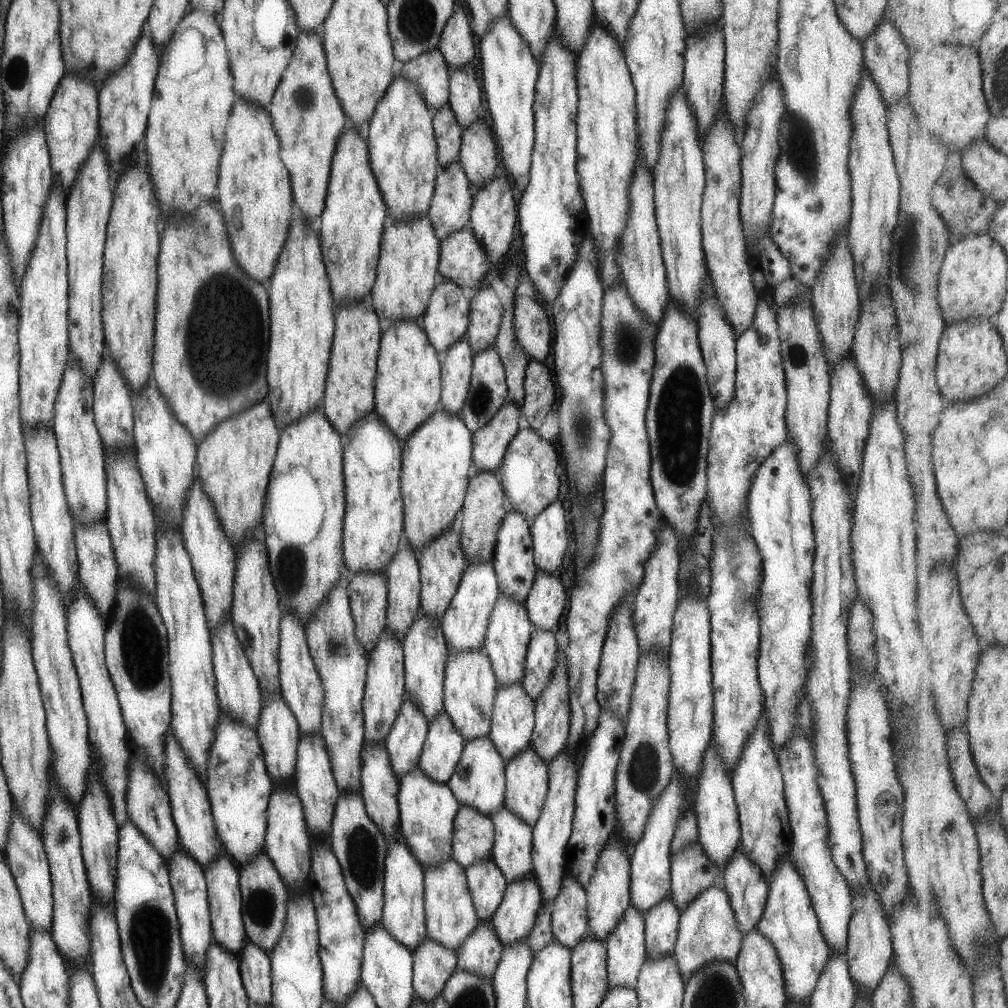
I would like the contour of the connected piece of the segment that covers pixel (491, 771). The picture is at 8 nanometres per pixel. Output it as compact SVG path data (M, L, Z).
M487 736L471 738L471 740L464 742L459 762L455 765L455 770L446 785L459 806L473 808L475 812L491 818L503 806L505 765L503 758L497 752L497 748L489 742Z

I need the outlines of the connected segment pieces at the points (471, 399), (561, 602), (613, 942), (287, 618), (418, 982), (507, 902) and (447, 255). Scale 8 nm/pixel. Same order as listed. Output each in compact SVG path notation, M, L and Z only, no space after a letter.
M494 346L484 348L481 352L476 352L472 356L472 367L470 381L467 387L467 396L465 396L465 404L461 409L461 422L469 432L474 433L484 424L487 424L495 412L501 408L507 399L507 387L505 384L504 370L499 355Z
M536 569L524 605L533 630L557 631L561 614L565 610L565 591L559 576Z
M631 904L621 914L605 940L607 986L633 988L645 955L645 919Z
M293 612L281 614L279 622L279 691L283 702L295 716L299 735L311 734L321 730L321 706L323 706L323 686L311 660L305 638L304 626L297 620Z
M425 935L411 956L414 997L430 1005L457 967L456 950L443 948Z
M533 871L506 884L503 900L489 920L499 944L509 946L525 941L540 906L541 892Z
M468 226L451 232L441 241L439 279L451 280L459 288L471 288L484 278L489 266L491 263Z

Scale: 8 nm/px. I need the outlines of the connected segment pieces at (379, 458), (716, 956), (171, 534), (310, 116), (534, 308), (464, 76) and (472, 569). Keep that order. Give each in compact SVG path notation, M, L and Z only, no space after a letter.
M372 413L359 419L343 437L342 468L344 517L342 524L342 560L349 573L384 573L395 556L403 533L400 493L401 441Z
M711 884L703 892L699 892L687 908L679 915L677 923L676 939L674 944L673 958L679 966L679 974L683 982L689 980L703 964L711 964L711 960L719 962L731 962L735 964L737 954L741 948L741 932L735 924L727 892L721 884Z
M154 514L155 520L155 590L153 600L166 628L168 646L168 673L171 679L171 736L179 742L187 756L187 764L195 770L205 784L207 754L215 736L215 724L219 720L212 669L210 630L203 612L199 586L193 576L191 560L185 548L181 531L175 522Z
M300 32L297 35L289 64L283 70L269 104L265 104L265 108L271 116L271 126L273 126L277 138L279 138L279 158L289 173L293 202L309 218L311 216L319 218L322 213L335 144L337 144L337 140L343 132L343 127L348 124L347 118L344 116L341 106L339 106L339 100L333 92L331 79L327 72L325 53L317 35L318 33L308 32Z
M520 295L514 297L512 303L511 320L516 343L523 348L528 360L543 363L549 354L551 326L541 302Z
M468 65L449 71L448 95L447 104L459 126L467 128L473 120L477 120L477 109L481 106L481 88Z
M477 562L468 564L461 573L461 580L457 584L455 594L451 597L451 602L441 618L441 632L447 642L448 652L463 652L463 650L480 650L489 622L489 614L495 606L495 600L499 588L495 580L495 571L488 562Z

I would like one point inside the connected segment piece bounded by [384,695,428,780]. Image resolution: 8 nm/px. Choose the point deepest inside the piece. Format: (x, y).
(404, 742)

